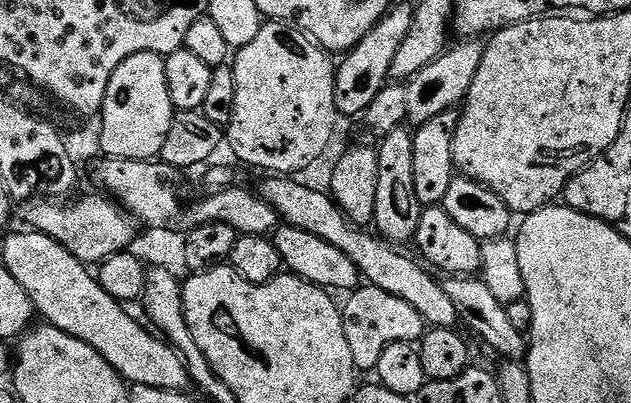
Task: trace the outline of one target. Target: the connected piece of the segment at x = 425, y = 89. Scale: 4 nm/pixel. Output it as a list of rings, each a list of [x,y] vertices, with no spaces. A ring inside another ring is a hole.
[[[463,40],[460,43],[460,46],[452,45],[446,49],[439,58],[406,83],[407,122],[412,127],[417,128],[433,120],[433,116],[441,116],[441,112],[446,110],[455,110],[466,99],[473,84],[473,76],[477,76],[477,68],[481,68],[485,46],[479,40]]]

